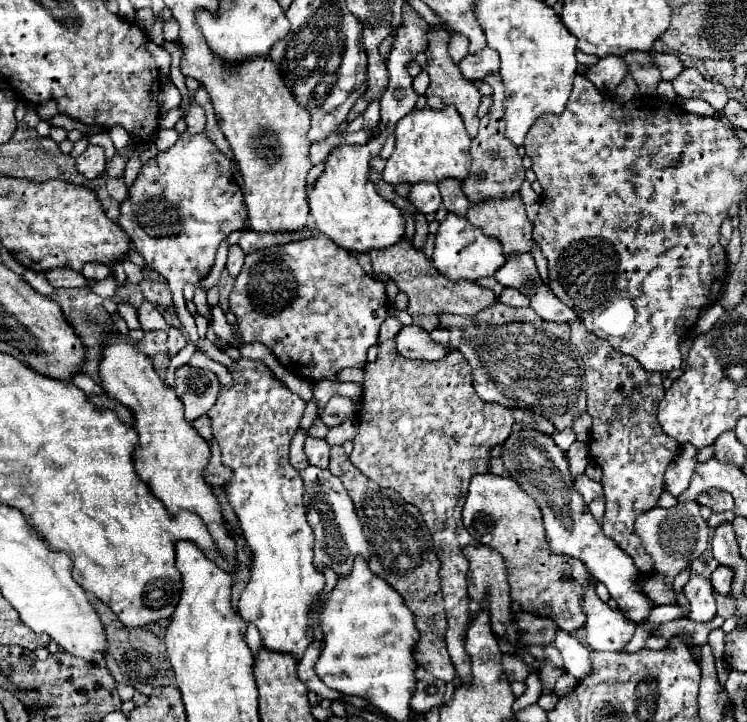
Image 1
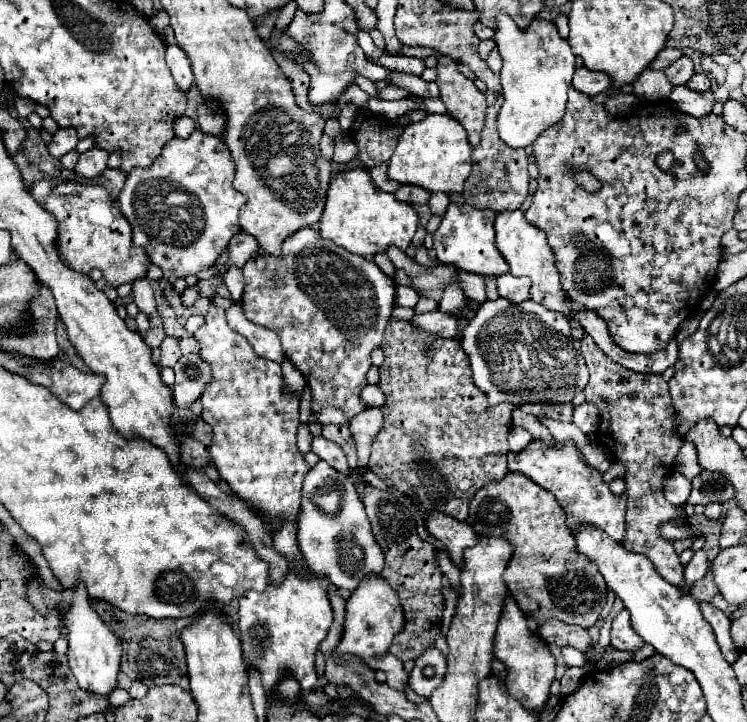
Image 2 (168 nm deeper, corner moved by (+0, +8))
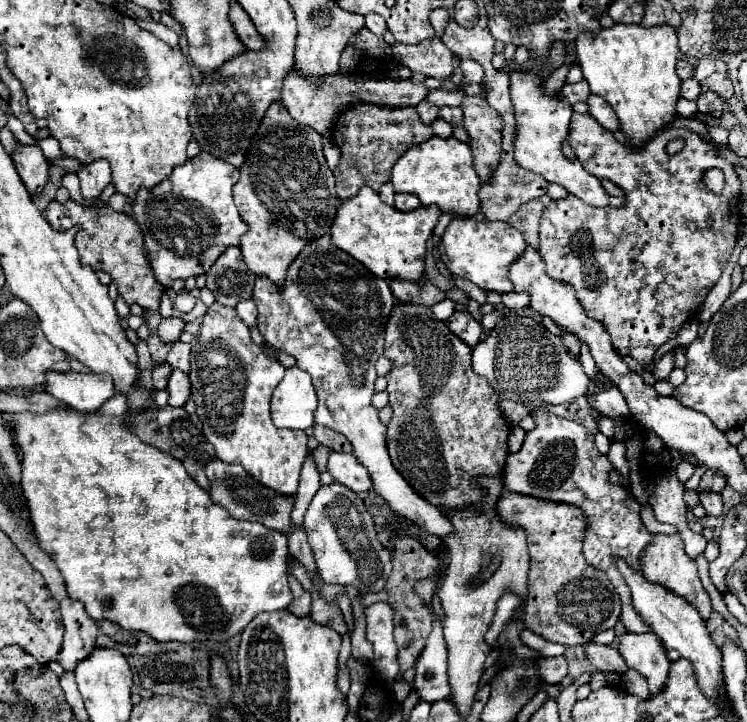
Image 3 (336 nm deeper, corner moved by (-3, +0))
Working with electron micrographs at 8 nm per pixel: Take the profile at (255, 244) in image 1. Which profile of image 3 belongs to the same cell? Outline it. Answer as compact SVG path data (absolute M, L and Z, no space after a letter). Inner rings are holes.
M227 248L205 276L207 288L223 306L235 308L241 300L249 300L253 294L255 274L243 262L239 248Z

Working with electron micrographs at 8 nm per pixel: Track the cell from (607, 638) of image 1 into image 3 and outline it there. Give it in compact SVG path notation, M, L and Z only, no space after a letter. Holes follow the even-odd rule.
M625 632L619 642L619 652L629 664L629 668L637 670L647 678L651 696L663 692L669 676L669 660L665 656L665 648L655 634L631 634Z

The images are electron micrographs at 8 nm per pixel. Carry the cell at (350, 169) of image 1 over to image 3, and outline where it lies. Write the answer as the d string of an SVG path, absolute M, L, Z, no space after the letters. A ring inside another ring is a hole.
M367 186L359 190L355 198L345 200L331 226L331 242L343 248L347 254L355 256L365 264L377 278L401 278L407 282L419 282L425 272L425 248L427 240L437 226L441 216L439 206L421 206L411 212L399 212L379 200L379 194Z

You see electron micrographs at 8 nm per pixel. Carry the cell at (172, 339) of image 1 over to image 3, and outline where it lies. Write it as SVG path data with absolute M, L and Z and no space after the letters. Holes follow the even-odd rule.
M161 364L153 370L153 390L163 390L167 386L167 376L171 374L171 366L169 364Z

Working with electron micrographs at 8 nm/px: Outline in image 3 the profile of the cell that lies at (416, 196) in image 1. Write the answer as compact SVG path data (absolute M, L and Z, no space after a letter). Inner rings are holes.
M395 194L395 204L393 204L397 210L401 212L411 212L415 208L419 208L419 200L415 200L415 196L407 196L407 194Z

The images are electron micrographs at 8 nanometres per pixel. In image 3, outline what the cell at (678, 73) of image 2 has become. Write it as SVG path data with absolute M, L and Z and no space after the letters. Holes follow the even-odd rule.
M687 78L687 80L683 82L681 96L683 96L685 100L697 100L699 94L701 94L701 86L699 86L699 82L697 82L695 78Z

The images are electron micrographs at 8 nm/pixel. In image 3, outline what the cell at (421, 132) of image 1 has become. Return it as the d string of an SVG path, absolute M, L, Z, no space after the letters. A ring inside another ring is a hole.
M433 136L431 140L413 146L393 166L391 182L395 192L413 194L421 200L423 206L439 204L441 212L457 214L463 218L471 218L479 212L481 202L477 194L481 188L481 180L473 170L473 154L469 144L463 144L457 138L443 140L439 136Z

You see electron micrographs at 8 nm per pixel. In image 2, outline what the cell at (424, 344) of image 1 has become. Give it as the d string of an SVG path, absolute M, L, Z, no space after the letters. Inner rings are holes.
M438 310L414 316L410 324L412 324L414 330L422 330L426 334L434 334L434 336L440 336L440 338L458 336L458 320L454 316L442 314Z

